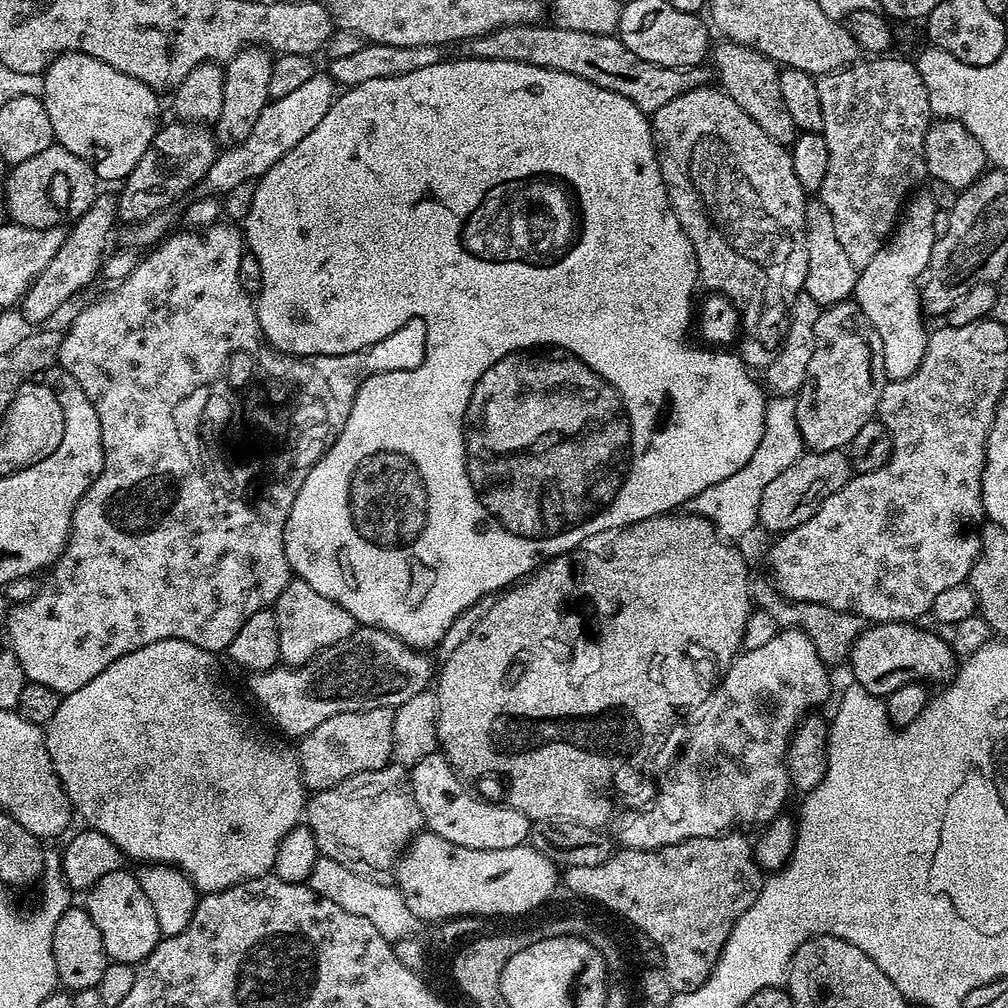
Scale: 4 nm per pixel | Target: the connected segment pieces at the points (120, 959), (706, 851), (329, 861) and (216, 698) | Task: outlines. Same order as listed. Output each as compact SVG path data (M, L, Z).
M114 870L102 878L86 893L86 907L90 918L94 918L94 926L98 926L98 934L102 934L102 946L106 946L109 961L117 964L138 966L161 940L158 918L154 915L154 906L150 906L150 898L142 890L139 879L128 872Z
M733 830L720 836L690 838L654 850L620 848L613 851L612 856L601 865L565 867L562 884L574 895L584 896L580 898L594 905L603 900L612 908L624 912L625 916L630 916L641 928L647 929L654 937L653 943L662 952L665 972L673 993L693 992L706 982L706 978L710 978L730 938L730 930L734 930L738 918L742 918L742 914L754 906L754 898L758 898L758 894L764 891L766 876L756 863L753 841L740 835L744 834Z
M317 855L314 870L310 870L306 883L309 888L322 894L322 898L330 898L330 902L342 906L342 910L350 910L350 914L367 918L378 930L378 934L382 934L382 938L395 942L413 935L417 931L418 921L414 914L410 914L410 906L406 906L400 889L391 883L383 884L382 881L380 878L358 874L334 862L334 858Z
M163 640L150 642L142 650L134 650L118 662L110 662L98 678L90 678L86 686L67 693L61 699L54 718L46 725L44 746L50 754L50 762L60 779L60 785L66 790L75 815L80 816L89 828L97 828L121 853L132 860L144 864L174 864L188 875L189 882L197 893L207 894L241 884L243 880L253 880L269 875L276 867L278 846L286 834L301 823L306 812L306 789L304 779L300 777L300 758L295 747L279 735L271 736L262 725L240 705L234 689L228 685L224 672L220 669L217 653L202 650L185 640Z

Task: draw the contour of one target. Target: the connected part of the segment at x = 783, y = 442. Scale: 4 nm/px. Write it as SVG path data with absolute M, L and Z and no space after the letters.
M773 395L764 405L764 429L762 442L758 442L758 450L750 457L750 462L738 470L738 474L730 474L730 478L722 478L714 486L706 486L702 494L698 494L690 502L693 513L709 520L716 527L716 533L729 542L740 542L740 539L758 524L758 506L762 502L762 490L774 482L786 466L794 466L794 462L805 451L804 439L798 430L796 421L796 401L792 396Z

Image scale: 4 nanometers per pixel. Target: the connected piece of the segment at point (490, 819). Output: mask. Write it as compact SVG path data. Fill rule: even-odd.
M439 751L426 754L422 762L411 765L410 783L414 802L418 802L418 810L422 810L424 828L429 832L446 838L446 842L454 842L458 846L466 846L470 850L510 850L510 846L518 846L528 840L528 832L533 821L526 814L509 808L503 803L487 804L476 796L467 792L465 781L456 775L456 770L446 757Z

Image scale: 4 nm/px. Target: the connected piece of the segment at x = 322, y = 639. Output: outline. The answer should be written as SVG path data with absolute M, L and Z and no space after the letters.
M299 578L289 580L286 590L278 594L274 611L278 622L280 658L290 668L308 664L322 650L342 642L342 638L349 636L358 627L356 619L346 610L342 610L338 602L330 602L330 598L322 598L318 590L306 586L306 582Z

